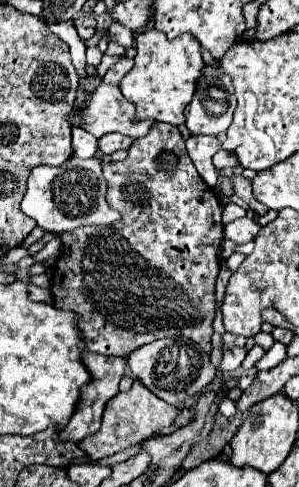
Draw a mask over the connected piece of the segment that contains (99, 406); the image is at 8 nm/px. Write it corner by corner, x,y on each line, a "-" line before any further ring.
91,351
81,353
81,359
83,359
83,365
89,371
91,379
87,385
81,387
81,401
77,403
75,413
71,415
67,427
61,433
61,437
65,437
67,441
75,441
75,443
79,443
83,437
87,437
91,433
97,433
97,429
101,425
101,415
105,409
105,403
115,395
113,389
119,387
119,381
121,381
125,365
127,365
127,361
123,357
105,357
105,355
97,355

